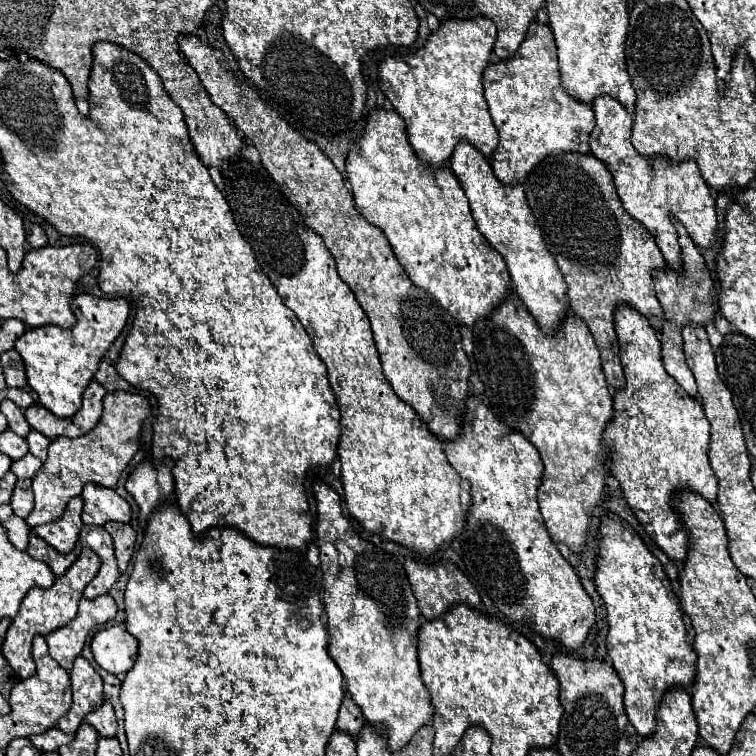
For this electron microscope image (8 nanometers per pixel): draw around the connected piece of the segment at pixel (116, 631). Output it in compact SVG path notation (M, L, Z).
M108 627L92 637L92 653L96 663L114 673L124 675L138 657L138 639L122 627Z

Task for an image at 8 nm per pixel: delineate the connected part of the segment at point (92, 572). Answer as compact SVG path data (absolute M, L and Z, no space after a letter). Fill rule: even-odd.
M82 549L76 563L72 563L72 567L62 577L58 577L52 587L48 587L48 589L32 587L26 593L26 597L22 599L20 611L12 619L12 625L6 633L6 641L2 645L2 653L4 653L6 661L10 663L10 667L22 679L34 675L34 659L32 659L32 639L34 639L34 635L48 635L50 631L64 627L66 623L70 623L76 617L78 601L82 599L82 591L96 577L98 569L100 569L100 557L92 549Z

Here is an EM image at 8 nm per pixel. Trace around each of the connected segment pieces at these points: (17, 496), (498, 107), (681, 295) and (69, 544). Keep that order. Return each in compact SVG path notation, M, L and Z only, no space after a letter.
M20 479L16 483L12 501L10 501L14 513L22 519L26 519L34 509L34 493L32 493L32 479Z
M532 21L526 39L518 47L516 55L508 61L496 61L490 63L484 71L484 93L490 107L492 121L498 129L500 143L492 155L492 169L494 175L504 185L518 185L524 183L524 177L532 173L536 165L548 155L560 155L560 153L582 153L590 155L590 133L594 129L594 111L590 105L580 103L572 99L562 83L558 73L558 57L556 57L556 43L552 37L552 29L548 25L542 25L540 21Z
M674 221L676 231L678 231L678 243L684 253L684 273L674 273L672 269L666 271L656 271L654 273L654 285L656 285L656 295L664 307L666 321L664 329L660 333L660 343L662 343L662 355L664 355L664 367L666 371L686 389L686 393L694 399L698 399L698 385L694 381L692 371L686 365L684 359L684 339L682 339L682 329L684 325L700 325L706 327L708 323L714 323L716 317L716 307L712 301L714 295L714 281L710 277L710 269L706 267L706 261L698 249L698 245L688 237L684 225Z
M74 497L60 519L46 525L38 525L32 529L32 533L36 533L40 539L44 539L60 553L72 551L82 529L82 519L80 519L82 507L84 507L82 497Z

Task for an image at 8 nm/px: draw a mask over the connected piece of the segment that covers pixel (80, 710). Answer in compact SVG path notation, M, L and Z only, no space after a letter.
M76 657L74 667L70 669L70 681L72 681L74 703L72 703L68 715L64 715L58 721L58 727L64 733L76 733L76 729L80 727L84 717L90 711L98 709L100 703L104 701L102 677L94 671L94 667L84 657Z

